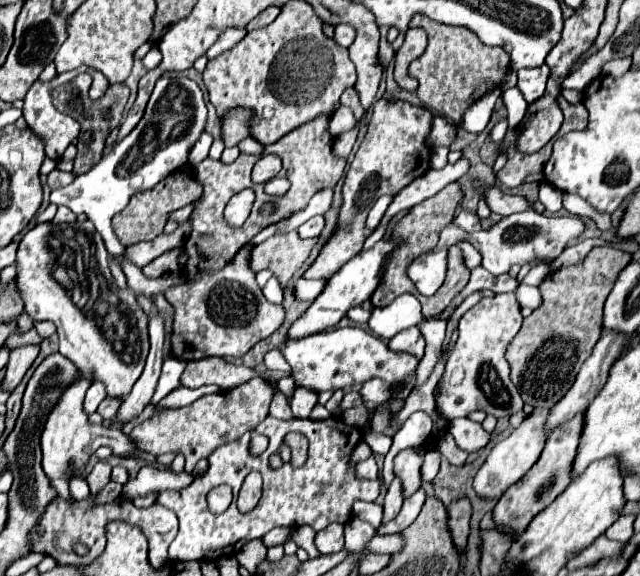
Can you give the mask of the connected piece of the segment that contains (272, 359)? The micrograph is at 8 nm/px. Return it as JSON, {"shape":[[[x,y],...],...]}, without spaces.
{"shape":[[[274,348],[267,352],[263,358],[264,365],[271,370],[292,372],[290,365],[282,356],[279,348]]]}

